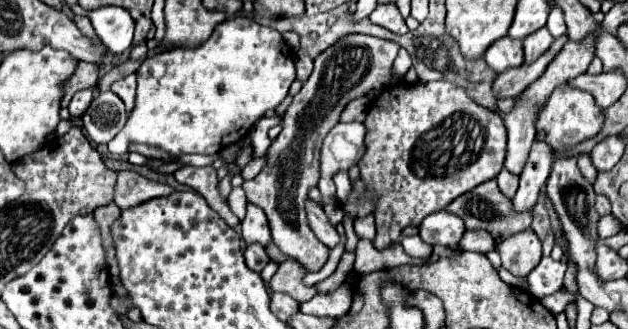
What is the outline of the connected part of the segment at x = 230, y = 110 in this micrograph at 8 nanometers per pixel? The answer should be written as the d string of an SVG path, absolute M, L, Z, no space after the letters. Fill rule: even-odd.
M252 18L226 20L226 22L218 24L218 28L212 32L212 36L210 36L202 46L198 46L198 48L174 48L174 50L170 50L170 52L162 52L162 54L154 56L152 60L144 60L142 66L140 66L140 70L136 72L137 89L134 110L132 110L132 114L129 115L124 130L108 144L108 152L110 152L110 154L116 154L116 156L120 156L120 158L124 158L124 156L128 154L128 144L130 144L130 142L140 142L140 144L148 144L148 146L158 146L158 148L166 150L168 154L174 154L174 156L182 156L182 154L214 156L214 154L218 154L224 146L230 146L230 144L234 144L234 142L238 142L240 138L244 138L244 136L250 132L250 128L256 124L256 120L262 118L262 114L264 114L266 110L274 110L274 108L284 100L284 96L288 94L290 84L292 84L294 78L296 78L294 54L292 54L292 50L288 52L288 44L282 40L280 32L276 32L274 28L268 28L268 26L260 26L260 24L254 22ZM152 60L158 60L158 62L164 62L164 64L166 64L166 74L164 74L162 78L158 78L158 80L156 80L154 76L150 76L150 72L148 72Z

